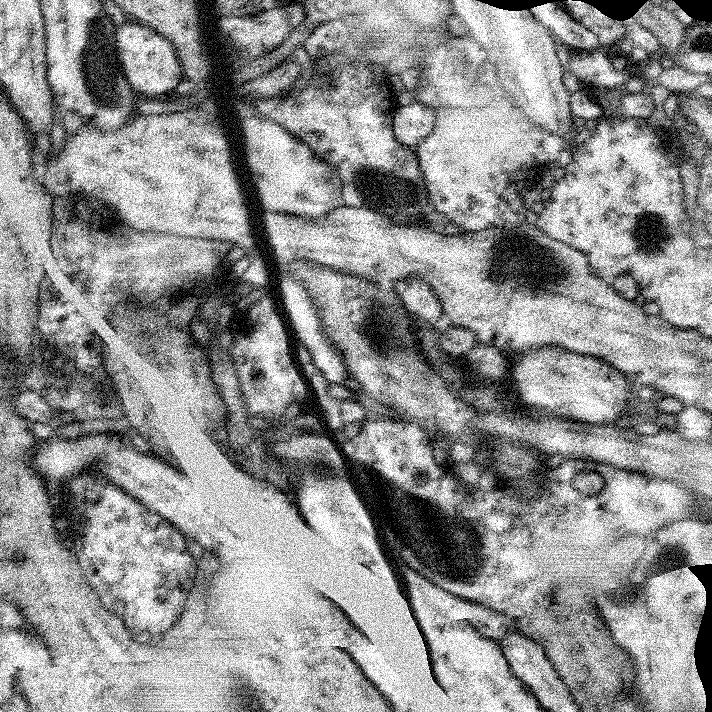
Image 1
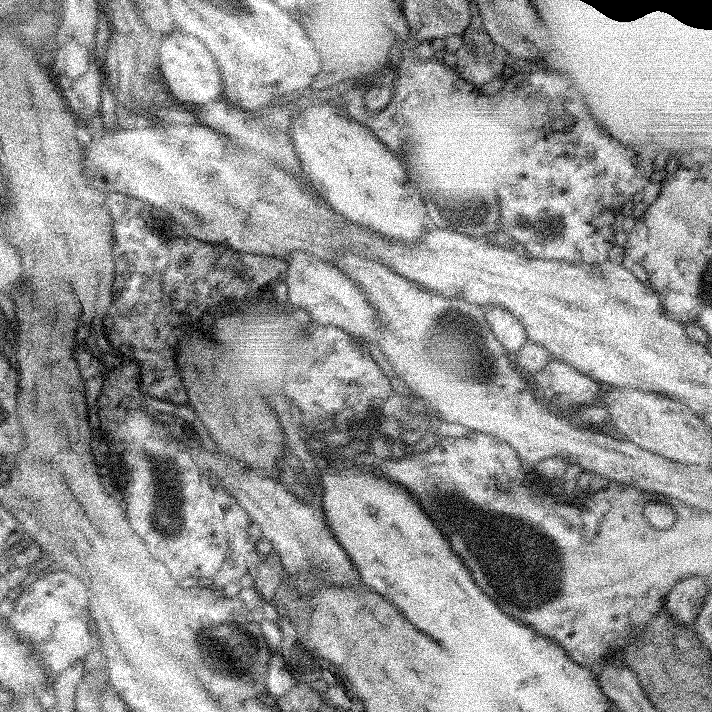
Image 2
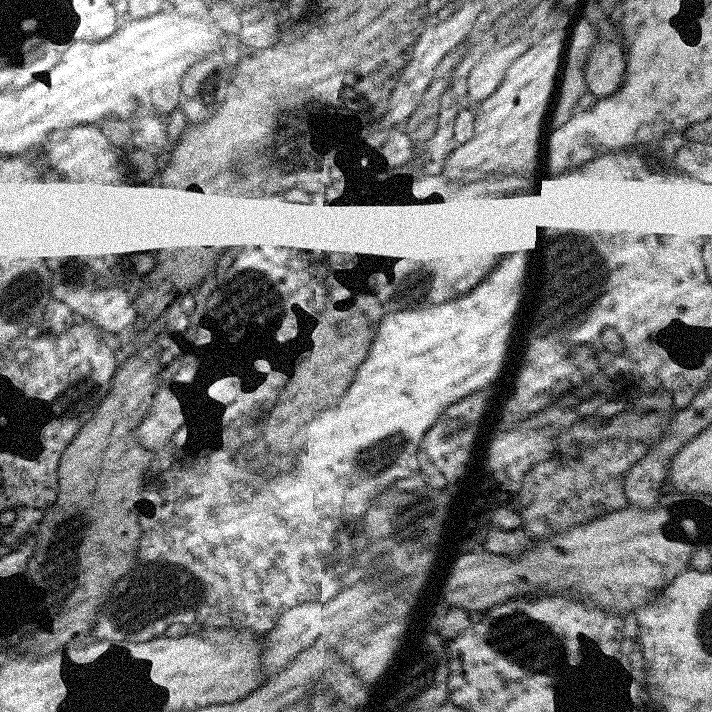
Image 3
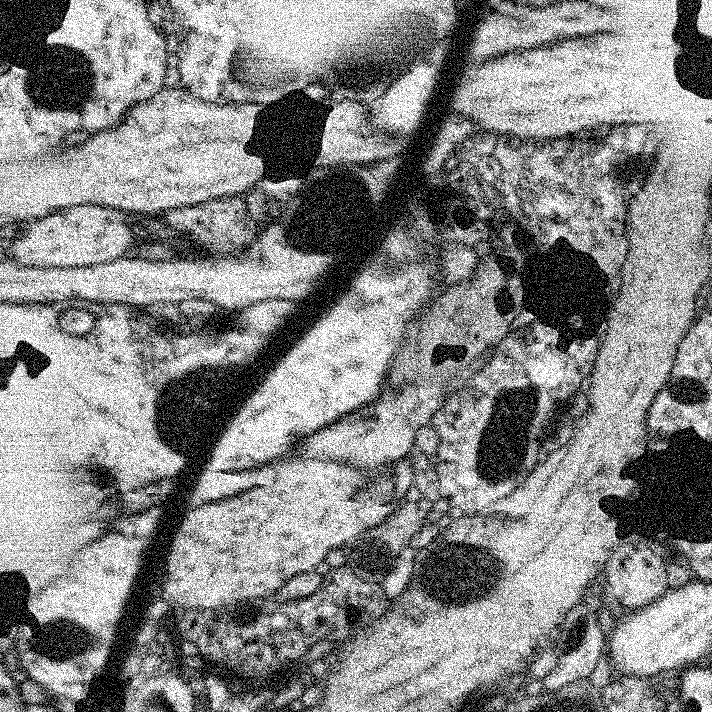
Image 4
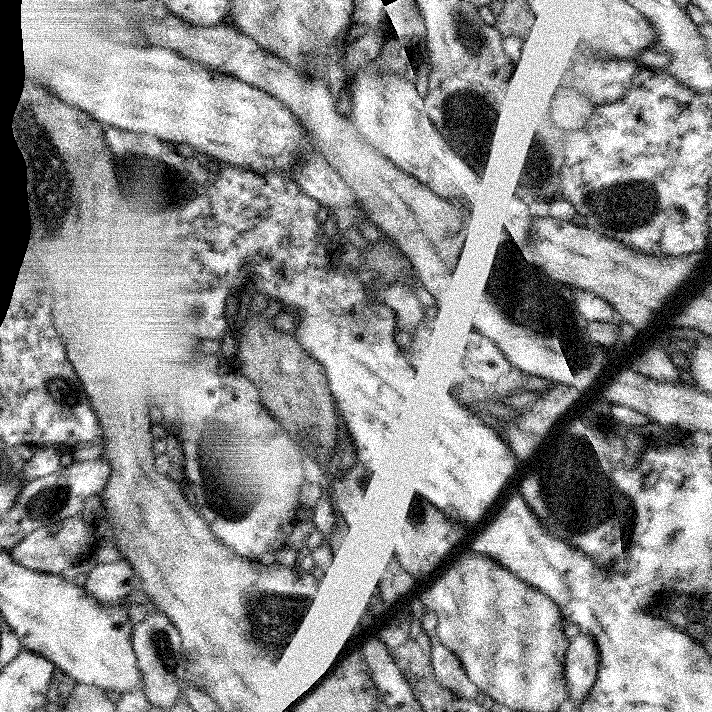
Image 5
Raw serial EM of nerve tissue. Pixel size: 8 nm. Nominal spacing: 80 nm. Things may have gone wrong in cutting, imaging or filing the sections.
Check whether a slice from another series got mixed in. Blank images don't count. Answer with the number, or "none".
none

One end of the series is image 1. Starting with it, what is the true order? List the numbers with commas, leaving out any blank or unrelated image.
1, 2, 4, 5, 3

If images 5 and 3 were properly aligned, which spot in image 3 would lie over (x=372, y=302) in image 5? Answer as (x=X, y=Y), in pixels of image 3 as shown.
(x=387, y=476)

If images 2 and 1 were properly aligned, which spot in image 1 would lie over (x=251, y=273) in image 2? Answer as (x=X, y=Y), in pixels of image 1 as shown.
(x=206, y=258)

